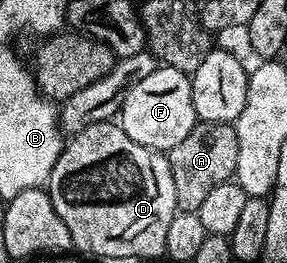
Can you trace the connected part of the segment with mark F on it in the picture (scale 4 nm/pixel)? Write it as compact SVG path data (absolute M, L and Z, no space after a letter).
M157 66L154 74L146 74L146 78L136 81L123 93L118 123L123 132L138 142L138 146L167 154L198 123L189 73Z

